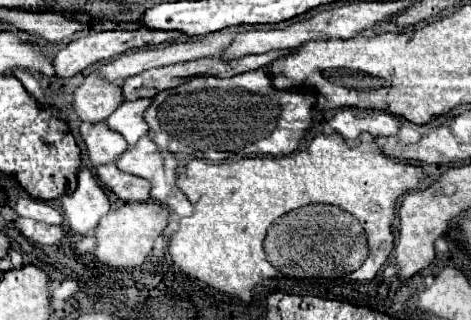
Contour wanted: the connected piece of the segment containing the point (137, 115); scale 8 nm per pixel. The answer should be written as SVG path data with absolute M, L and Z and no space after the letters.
M134 100L134 102L124 102L122 106L118 106L110 118L106 120L108 128L118 134L122 134L128 142L128 146L134 146L140 136L144 136L148 132L148 126L142 118L144 110L148 108L148 102L150 100Z

